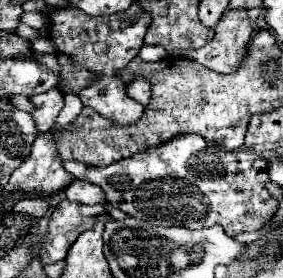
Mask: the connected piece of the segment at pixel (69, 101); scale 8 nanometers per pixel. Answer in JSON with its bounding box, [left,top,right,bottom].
[55,94,81,130]

